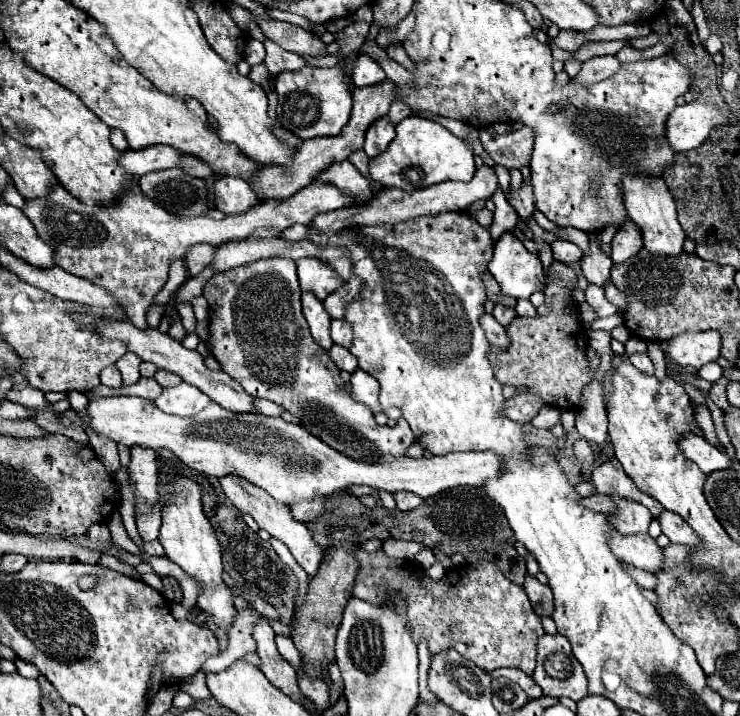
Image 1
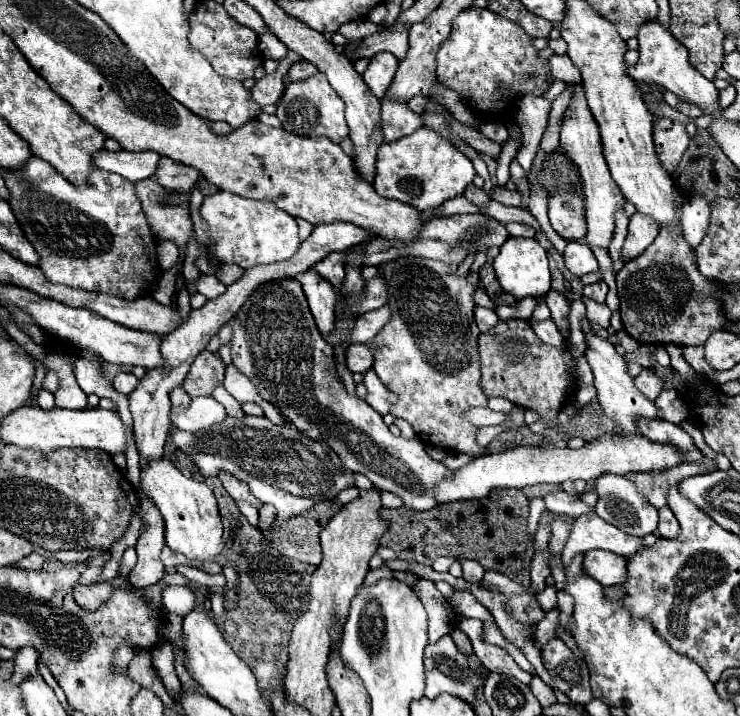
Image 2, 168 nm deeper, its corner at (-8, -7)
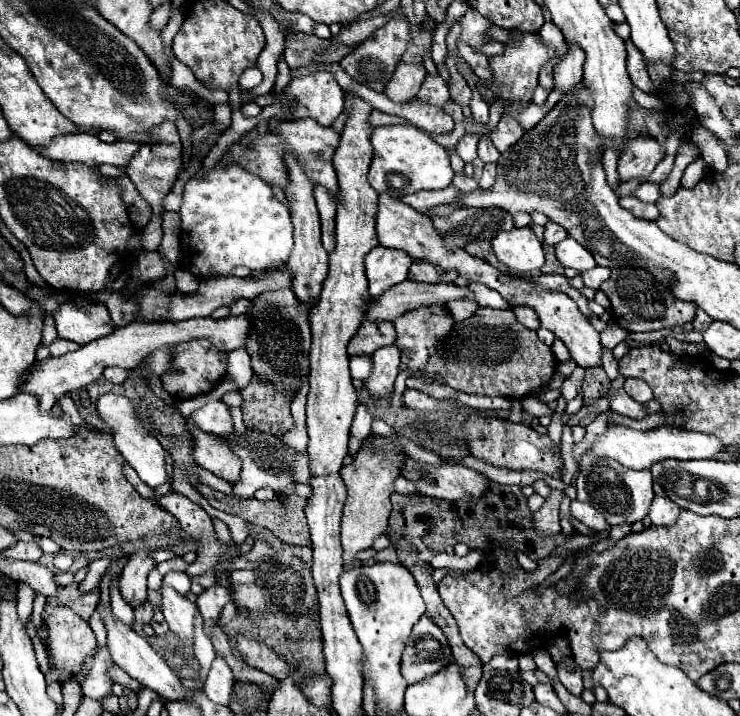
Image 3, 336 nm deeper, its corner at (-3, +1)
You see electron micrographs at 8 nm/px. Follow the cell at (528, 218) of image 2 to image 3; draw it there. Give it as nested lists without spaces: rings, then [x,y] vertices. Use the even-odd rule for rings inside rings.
[[[443,188],[443,190],[433,190],[433,192],[427,192],[427,190],[421,190],[421,192],[415,192],[415,194],[409,194],[409,196],[401,196],[399,200],[403,204],[409,204],[413,206],[417,212],[427,212],[429,208],[435,208],[439,204],[445,204],[445,202],[451,202],[451,200],[457,200],[461,196],[461,192],[455,192],[455,188]]]

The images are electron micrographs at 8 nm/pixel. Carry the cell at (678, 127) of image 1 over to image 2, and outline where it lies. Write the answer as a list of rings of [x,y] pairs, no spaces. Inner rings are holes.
[[[660,118],[654,122],[654,146],[656,154],[660,156],[660,162],[668,172],[676,168],[680,162],[682,154],[690,146],[690,134],[686,130],[686,124],[670,120],[670,118]]]

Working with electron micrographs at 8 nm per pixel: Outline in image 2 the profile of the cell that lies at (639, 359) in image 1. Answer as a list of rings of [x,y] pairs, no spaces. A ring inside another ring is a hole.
[[[644,368],[638,376],[636,376],[636,388],[640,392],[644,392],[644,396],[648,396],[650,400],[656,400],[656,396],[662,392],[664,388],[664,382],[662,378],[658,378],[652,370]]]

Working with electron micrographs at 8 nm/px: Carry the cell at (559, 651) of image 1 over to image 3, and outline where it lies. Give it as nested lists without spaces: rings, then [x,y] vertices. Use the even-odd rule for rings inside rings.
[[[563,658],[557,664],[557,676],[561,684],[575,696],[581,696],[583,692],[583,680],[581,680],[581,668],[573,662],[573,658]]]

